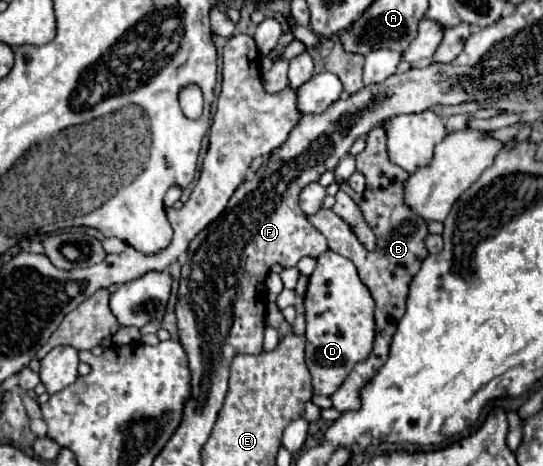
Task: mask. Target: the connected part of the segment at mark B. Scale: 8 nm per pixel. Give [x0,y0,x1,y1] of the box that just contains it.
[311,126,429,412]

